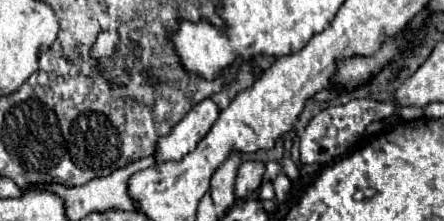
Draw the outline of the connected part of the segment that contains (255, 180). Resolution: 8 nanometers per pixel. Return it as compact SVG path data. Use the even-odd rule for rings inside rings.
M247 160L241 164L239 174L237 174L237 184L235 184L235 194L237 198L251 198L255 190L261 186L265 174L265 162L263 160Z

